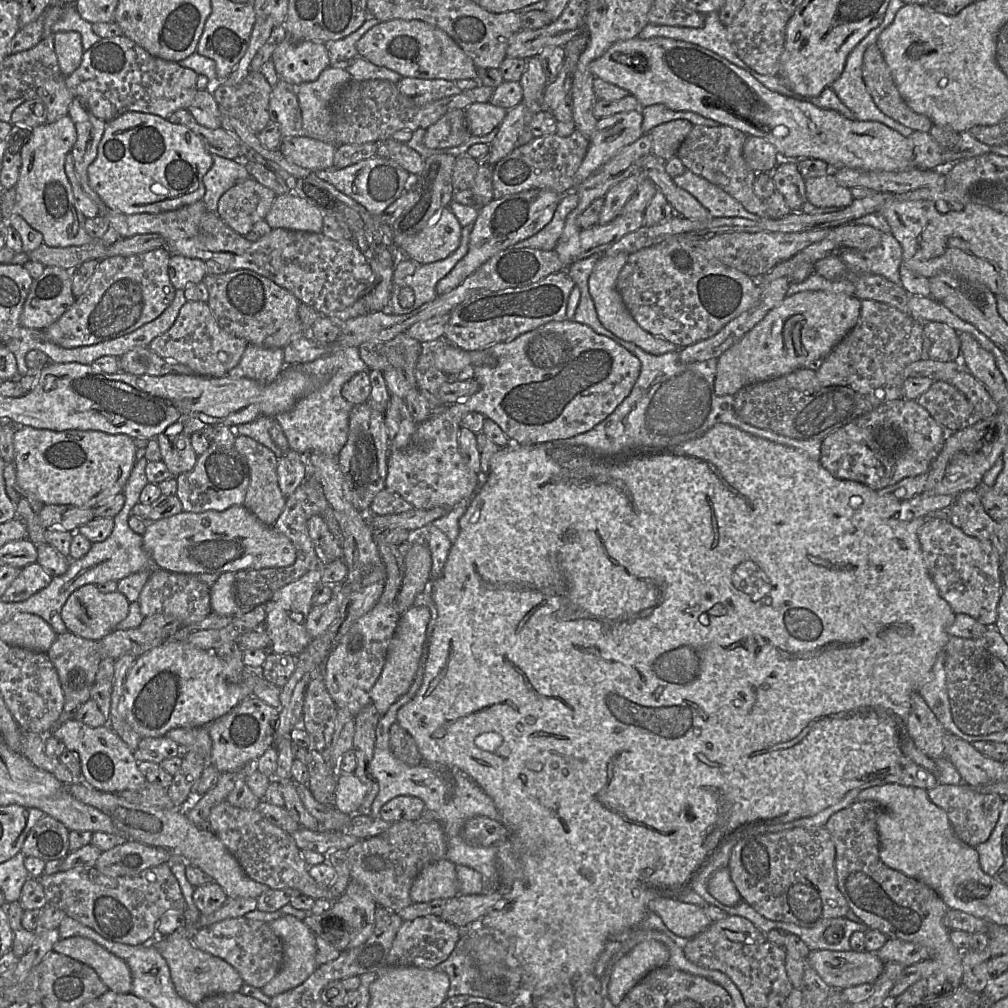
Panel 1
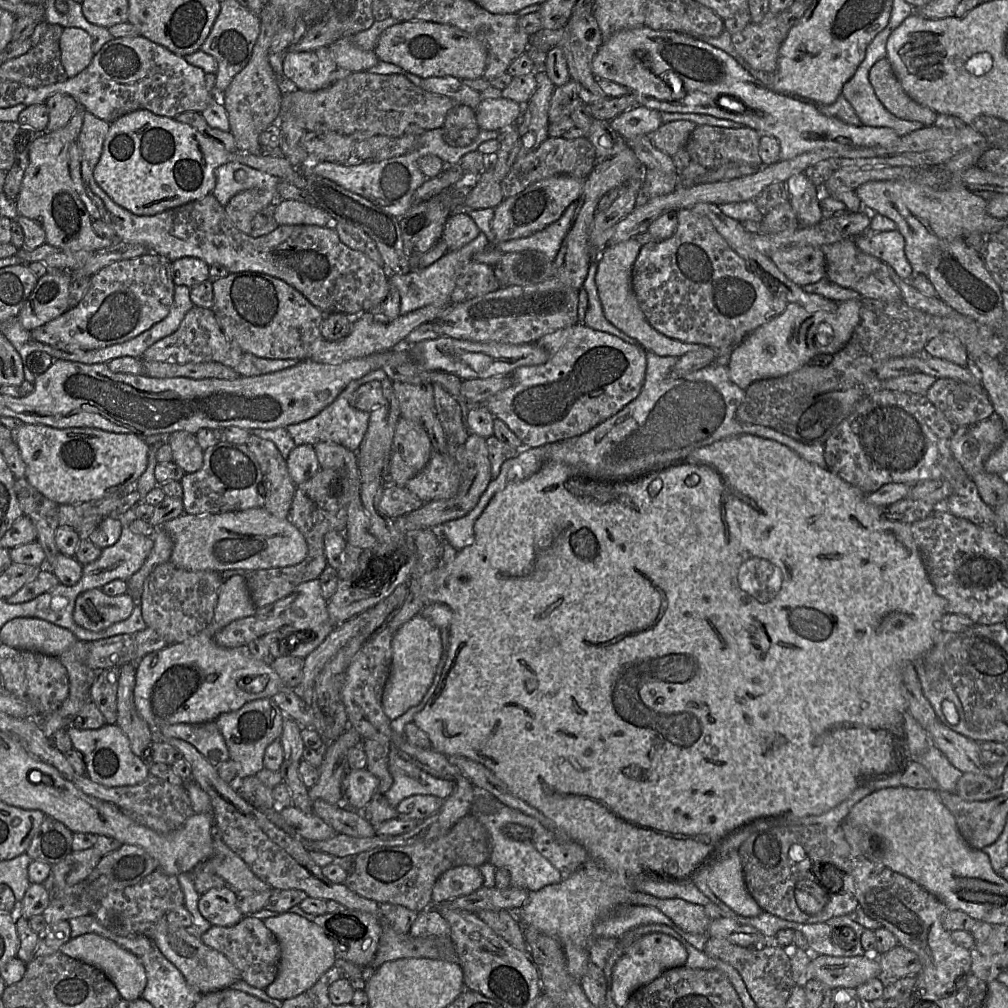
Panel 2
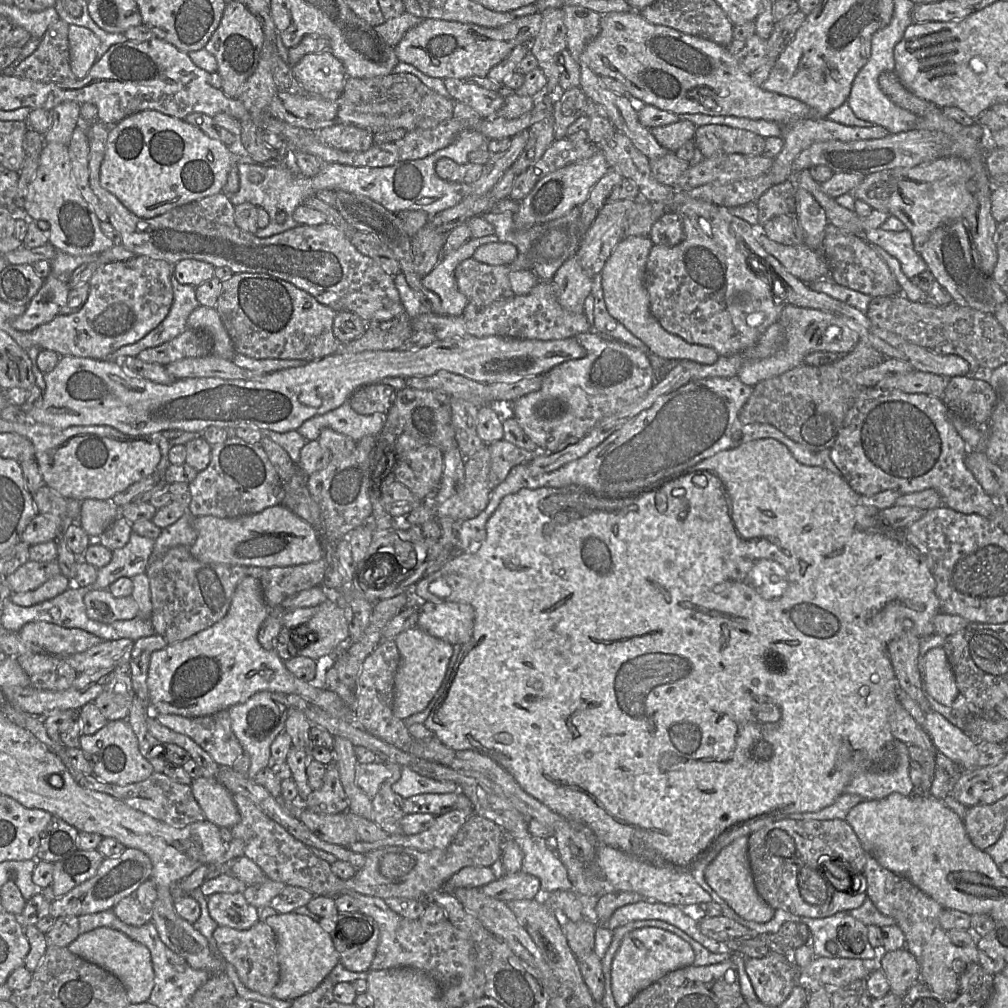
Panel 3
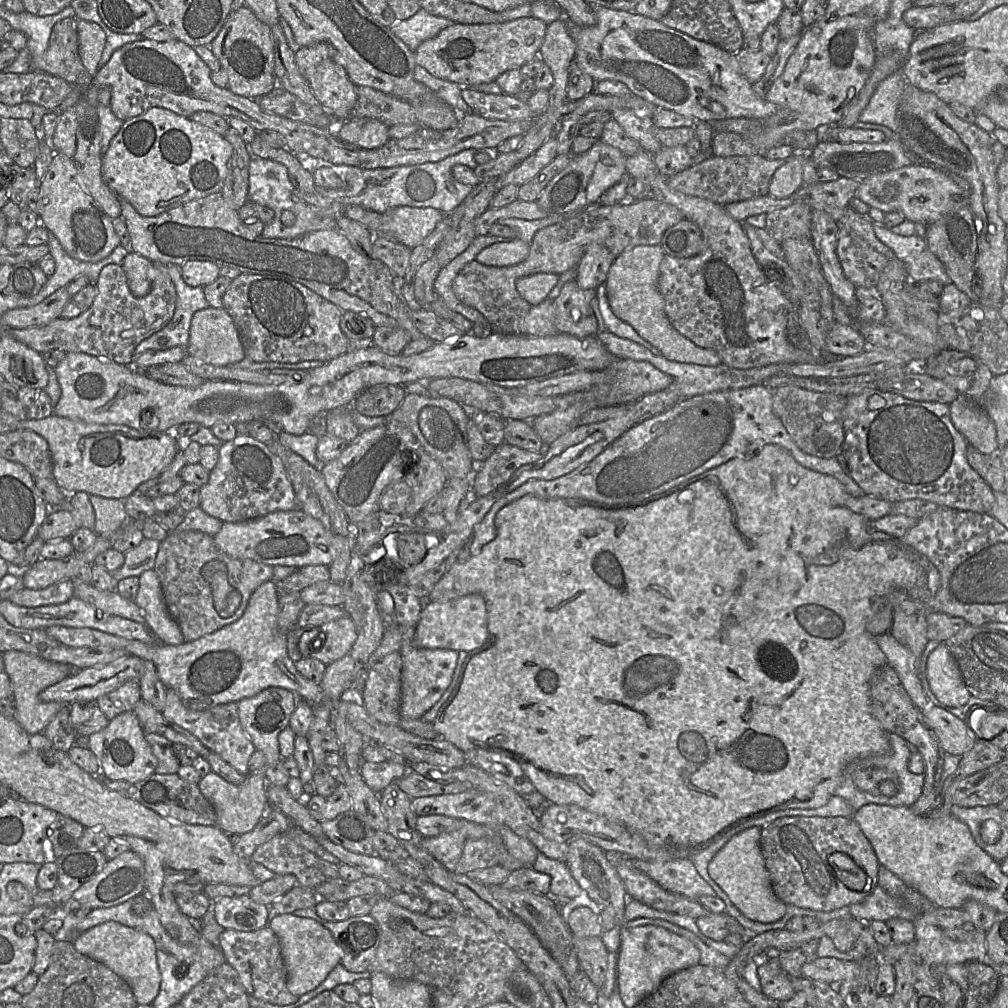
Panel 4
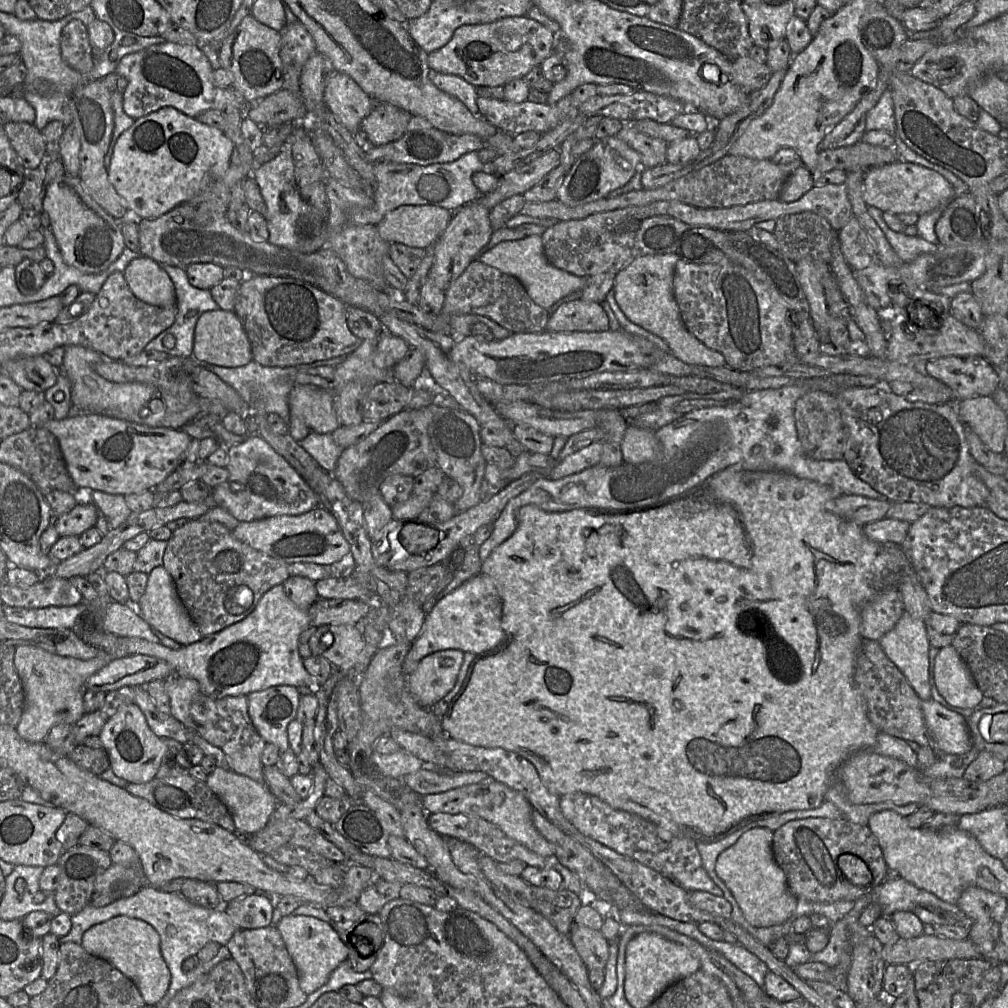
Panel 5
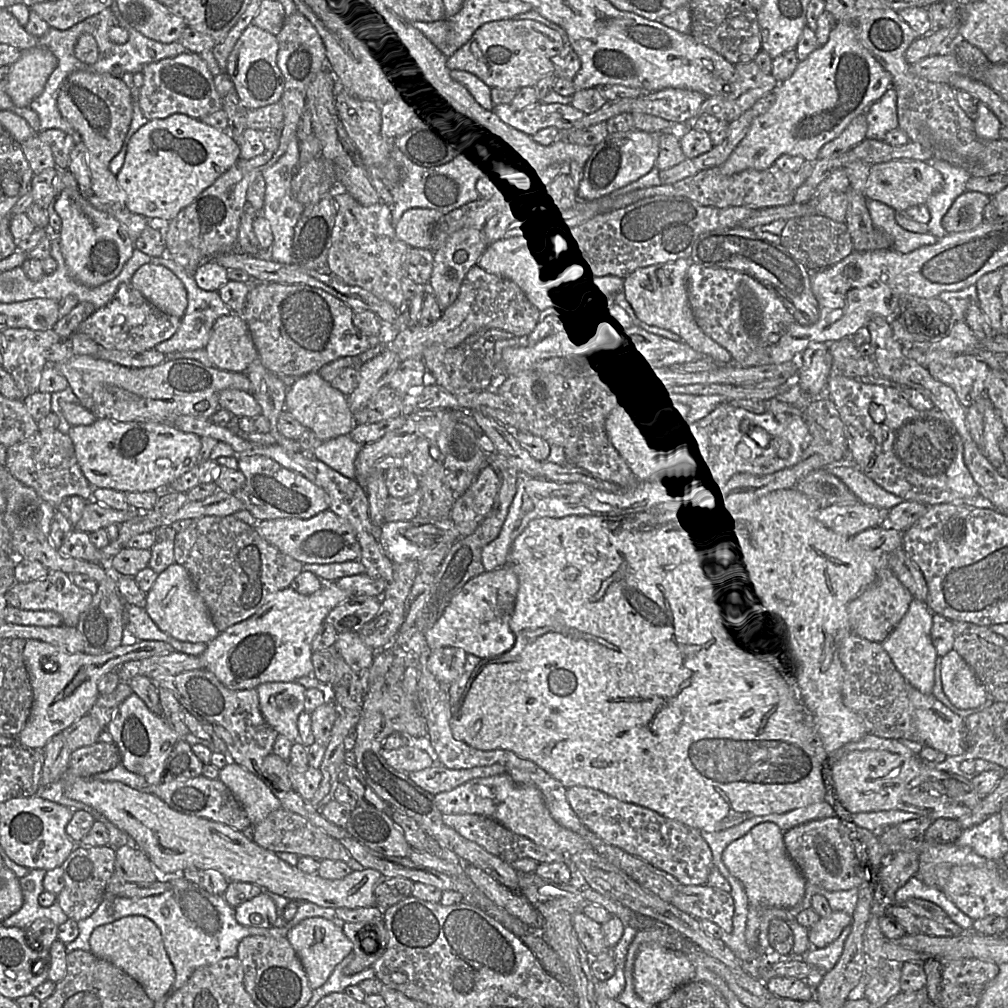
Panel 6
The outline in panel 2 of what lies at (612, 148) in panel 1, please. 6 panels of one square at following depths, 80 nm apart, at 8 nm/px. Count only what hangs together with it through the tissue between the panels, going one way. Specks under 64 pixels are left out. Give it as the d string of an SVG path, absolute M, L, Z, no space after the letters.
M635 106L614 117L608 124L629 143L638 136L649 135L664 123L659 111Z

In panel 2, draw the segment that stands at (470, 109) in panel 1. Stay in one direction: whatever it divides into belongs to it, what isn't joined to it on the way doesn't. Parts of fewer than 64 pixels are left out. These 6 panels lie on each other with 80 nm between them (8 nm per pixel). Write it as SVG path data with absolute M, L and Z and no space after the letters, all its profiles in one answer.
M499 97L484 99L474 109L480 130L497 130L520 121L524 112L524 104Z

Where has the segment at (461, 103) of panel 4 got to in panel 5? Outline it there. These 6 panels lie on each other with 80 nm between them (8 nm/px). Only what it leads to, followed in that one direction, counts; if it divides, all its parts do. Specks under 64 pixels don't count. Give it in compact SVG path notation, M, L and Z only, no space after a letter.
M432 69L429 72L429 79L441 91L460 100L473 115L480 116L476 102L478 98L476 86L470 84L460 76L438 73Z

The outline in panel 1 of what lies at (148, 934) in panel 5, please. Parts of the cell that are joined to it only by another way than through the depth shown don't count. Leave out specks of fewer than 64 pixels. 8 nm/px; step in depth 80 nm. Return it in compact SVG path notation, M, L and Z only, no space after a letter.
M85 937L60 939L52 951L93 968L109 990L131 993L132 974L127 963L94 941Z

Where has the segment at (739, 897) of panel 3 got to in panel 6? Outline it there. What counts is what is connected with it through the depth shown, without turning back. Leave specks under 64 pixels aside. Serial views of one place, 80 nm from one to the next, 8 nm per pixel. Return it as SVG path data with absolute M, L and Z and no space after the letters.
M765 822L751 828L744 836L728 845L722 861L729 873L738 879L748 899L746 942L751 951L759 955L773 955L771 948L761 948L759 909L792 908L803 898L806 879L786 851L783 831L774 823Z

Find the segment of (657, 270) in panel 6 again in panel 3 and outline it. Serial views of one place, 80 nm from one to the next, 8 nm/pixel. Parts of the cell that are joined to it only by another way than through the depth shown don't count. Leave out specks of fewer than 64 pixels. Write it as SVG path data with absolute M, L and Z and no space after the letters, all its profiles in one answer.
M628 236L622 238L612 251L600 274L604 301L609 314L647 345L652 353L663 359L690 360L703 365L714 364L719 355L713 348L690 344L679 336L667 332L652 315L644 275L653 245L649 237Z

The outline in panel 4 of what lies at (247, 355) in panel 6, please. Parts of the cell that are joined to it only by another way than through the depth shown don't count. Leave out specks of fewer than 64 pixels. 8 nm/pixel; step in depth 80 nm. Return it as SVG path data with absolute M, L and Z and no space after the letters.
M210 306L193 314L188 355L216 366L232 365L246 357L237 327L223 307Z

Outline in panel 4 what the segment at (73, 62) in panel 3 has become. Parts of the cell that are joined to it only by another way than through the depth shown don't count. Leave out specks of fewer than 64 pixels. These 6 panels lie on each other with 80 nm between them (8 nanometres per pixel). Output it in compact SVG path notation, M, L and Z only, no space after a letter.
M78 20L78 50L81 61L89 74L94 76L106 45L106 34L96 23Z

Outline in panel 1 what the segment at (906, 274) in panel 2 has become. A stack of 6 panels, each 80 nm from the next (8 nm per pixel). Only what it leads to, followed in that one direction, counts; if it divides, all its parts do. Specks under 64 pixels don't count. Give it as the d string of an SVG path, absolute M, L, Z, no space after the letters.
M890 233L883 234L879 245L871 250L852 250L839 257L852 273L876 274L893 283L901 283L899 268L903 263L902 247Z

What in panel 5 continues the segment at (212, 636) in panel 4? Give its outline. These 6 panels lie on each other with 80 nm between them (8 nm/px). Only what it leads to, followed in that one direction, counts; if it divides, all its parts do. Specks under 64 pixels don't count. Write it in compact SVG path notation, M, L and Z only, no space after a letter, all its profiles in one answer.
M281 584L269 589L243 620L179 649L107 632L93 635L92 646L116 658L142 654L163 659L173 667L175 675L197 680L203 694L223 698L249 695L278 685L302 690L315 685L315 678L305 669L304 658L299 652L300 635L310 626L308 611L299 609L285 594Z

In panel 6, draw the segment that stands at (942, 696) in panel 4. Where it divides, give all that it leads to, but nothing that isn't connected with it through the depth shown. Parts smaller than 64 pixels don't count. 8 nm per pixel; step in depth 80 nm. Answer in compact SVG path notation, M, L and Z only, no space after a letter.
M955 649L940 658L940 676L944 694L957 708L976 708L991 697L989 690Z

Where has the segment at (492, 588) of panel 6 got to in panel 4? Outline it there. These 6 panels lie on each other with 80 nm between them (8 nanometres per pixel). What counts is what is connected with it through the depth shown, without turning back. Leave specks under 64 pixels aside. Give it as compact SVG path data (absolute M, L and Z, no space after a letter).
M468 594L468 595L457 597L457 598L447 600L444 602L434 602L434 601L429 601L428 599L424 600L423 607L420 612L419 620L414 628L414 631L410 633L410 637L406 637L406 638L411 638L413 644L419 648L451 649L455 651L471 651L471 650L481 647L485 643L488 637L489 637L489 632L487 629L487 610L486 610L485 599L480 594Z

